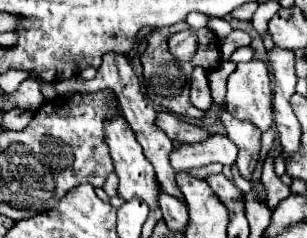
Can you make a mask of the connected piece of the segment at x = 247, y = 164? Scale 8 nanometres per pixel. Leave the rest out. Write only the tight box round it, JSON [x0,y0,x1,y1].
[219,111,265,203]

